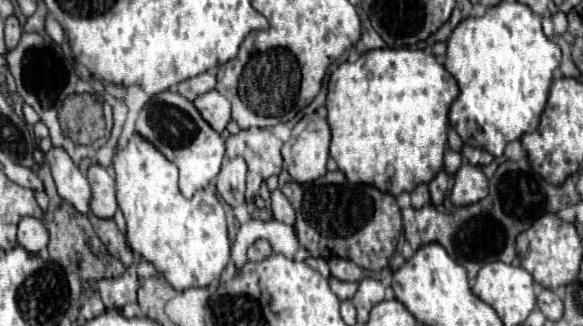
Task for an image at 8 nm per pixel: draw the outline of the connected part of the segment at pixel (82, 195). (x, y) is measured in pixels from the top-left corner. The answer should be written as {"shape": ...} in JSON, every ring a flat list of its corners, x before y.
{"shape":[[51,147,47,153,47,163,51,167,59,195,79,213,89,213,91,185,79,167,69,159,67,151,61,147]]}

